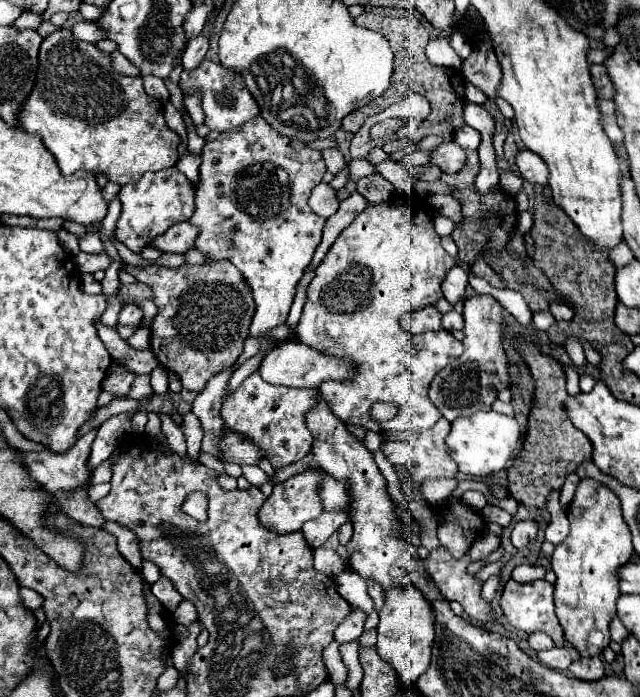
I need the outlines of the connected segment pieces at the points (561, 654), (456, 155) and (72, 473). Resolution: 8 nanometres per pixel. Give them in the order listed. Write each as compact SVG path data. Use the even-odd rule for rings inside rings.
M562 646L562 648L550 648L550 650L542 650L538 652L538 660L554 670L566 670L572 664L572 656L570 652Z
M442 142L430 152L430 164L438 166L446 174L454 174L464 166L464 148L456 142Z
M80 438L68 454L44 452L20 452L24 456L24 466L32 472L48 492L74 492L80 486L90 486L92 470L88 466L88 456L94 438Z

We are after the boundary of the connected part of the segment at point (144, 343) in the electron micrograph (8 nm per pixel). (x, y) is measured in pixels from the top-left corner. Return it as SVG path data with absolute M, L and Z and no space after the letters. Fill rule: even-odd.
M138 328L134 334L127 340L127 343L135 349L147 349L150 347L150 330L147 328Z

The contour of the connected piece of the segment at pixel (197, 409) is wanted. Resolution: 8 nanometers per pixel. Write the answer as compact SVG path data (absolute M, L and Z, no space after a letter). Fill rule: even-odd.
M230 366L228 370L212 376L212 380L206 382L206 388L198 392L198 396L192 402L192 412L198 416L198 420L204 426L204 432L208 434L208 438L202 440L202 450L212 456L216 454L216 450L212 450L212 434L220 434L218 428L224 426L224 420L220 416L220 406L222 406L222 398L228 392L228 384L234 370L236 368Z

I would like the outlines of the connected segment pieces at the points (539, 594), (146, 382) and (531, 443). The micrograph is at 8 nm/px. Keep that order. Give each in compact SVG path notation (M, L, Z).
M508 580L506 586L504 586L504 592L502 592L502 598L500 598L500 606L502 606L502 612L506 616L506 620L526 632L526 634L534 634L534 632L544 632L548 634L556 646L562 646L564 644L564 634L562 634L562 626L554 614L554 586L546 580L536 580L536 582L530 582L530 584L518 584L514 580Z
M136 376L136 380L132 382L132 388L128 392L126 398L134 398L134 400L140 400L144 398L146 394L150 394L152 388L150 388L150 378L148 376Z
M522 338L514 344L514 348L524 358L524 364L534 378L534 400L528 414L528 432L524 446L516 456L512 468L508 470L508 490L514 500L528 508L546 508L548 492L560 490L564 478L576 472L580 462L590 460L592 444L588 442L586 434L580 434L580 430L576 430L572 422L568 422L568 414L564 414L564 398L568 396L568 392L560 364L550 356L542 356L536 344Z

